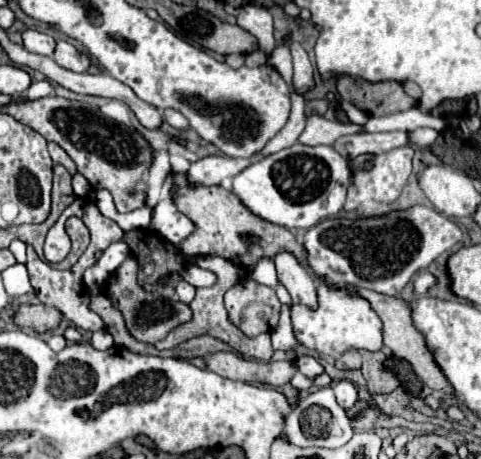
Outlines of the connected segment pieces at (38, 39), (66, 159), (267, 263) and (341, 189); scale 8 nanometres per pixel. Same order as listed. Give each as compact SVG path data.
M25 29L21 33L21 37L23 37L23 47L31 53L53 55L53 51L55 51L55 39L47 33L39 33L37 29Z
M49 143L49 153L51 153L51 159L55 161L55 163L61 163L71 175L75 175L77 173L77 169L75 169L75 163L71 161L71 157L59 147L59 145L55 145L55 143Z
M267 257L261 259L261 263L255 267L255 273L243 273L243 269L241 269L241 275L247 275L247 277L259 281L261 285L267 285L273 289L279 285L274 262Z
M295 143L245 167L233 179L233 195L263 221L287 229L311 229L325 217L341 211L349 179L351 167L333 147Z

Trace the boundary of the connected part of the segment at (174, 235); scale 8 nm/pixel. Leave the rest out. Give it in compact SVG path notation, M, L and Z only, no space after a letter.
M173 199L173 203L157 203L157 205L155 205L151 227L153 227L153 233L155 233L155 235L159 235L161 239L167 239L167 241L171 241L171 243L179 243L179 241L183 241L185 237L189 237L189 235L195 231L195 225L193 225L187 217L183 217L183 213L179 213L179 211L175 209L175 199Z

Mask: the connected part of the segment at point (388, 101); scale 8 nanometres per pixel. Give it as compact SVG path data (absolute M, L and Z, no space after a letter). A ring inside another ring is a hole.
M345 77L345 83L337 83L337 93L341 99L349 101L369 117L383 117L399 113L417 105L413 97L403 91L403 85L397 81L379 81L367 83L357 77Z

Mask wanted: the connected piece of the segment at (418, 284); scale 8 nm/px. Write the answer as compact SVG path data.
M421 271L421 273L417 273L415 279L413 279L415 295L427 295L429 289L431 289L435 283L437 283L437 279L435 279L433 273L429 273L429 271Z

